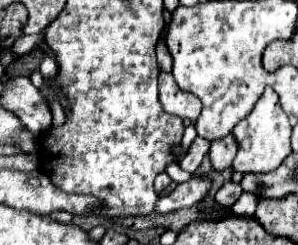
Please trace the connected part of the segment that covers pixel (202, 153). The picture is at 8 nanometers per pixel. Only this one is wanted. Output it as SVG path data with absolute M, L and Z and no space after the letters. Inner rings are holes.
M197 136L192 142L191 148L189 148L189 152L187 152L187 156L185 156L183 160L179 160L179 166L181 166L181 168L185 168L187 172L191 172L191 174L193 174L193 172L201 166L203 158L207 156L210 145L211 142Z

